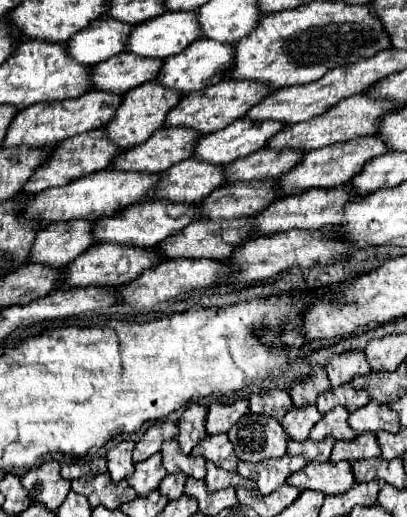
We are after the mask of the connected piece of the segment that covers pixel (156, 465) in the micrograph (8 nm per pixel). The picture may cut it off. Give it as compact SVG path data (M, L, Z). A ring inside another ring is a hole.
M152 455L150 459L138 463L134 473L126 481L130 487L134 487L138 495L150 495L152 491L158 489L164 475L166 475L166 469L162 467L160 455Z

